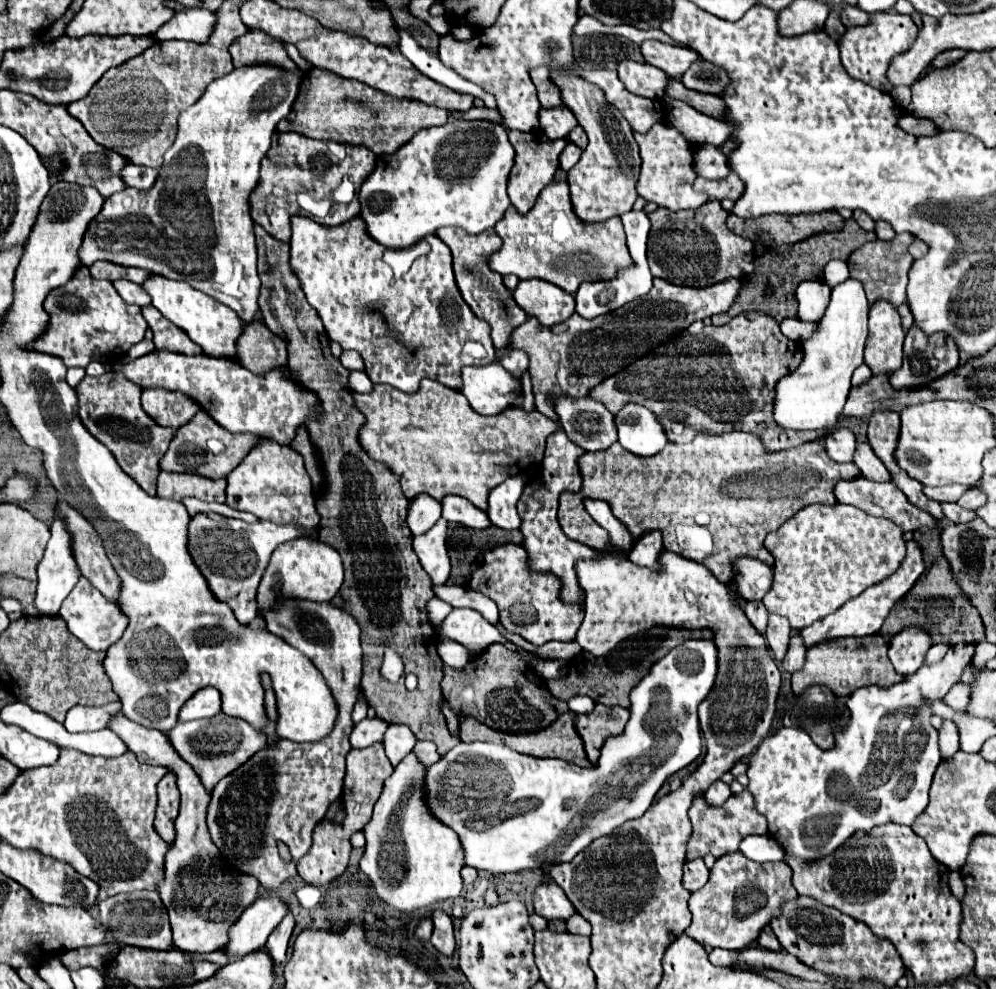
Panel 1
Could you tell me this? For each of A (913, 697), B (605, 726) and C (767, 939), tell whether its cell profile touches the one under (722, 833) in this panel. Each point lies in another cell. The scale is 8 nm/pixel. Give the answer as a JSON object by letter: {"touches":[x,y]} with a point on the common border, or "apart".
{"A":{"touches":[757,811]},"B":"apart","C":"apart"}

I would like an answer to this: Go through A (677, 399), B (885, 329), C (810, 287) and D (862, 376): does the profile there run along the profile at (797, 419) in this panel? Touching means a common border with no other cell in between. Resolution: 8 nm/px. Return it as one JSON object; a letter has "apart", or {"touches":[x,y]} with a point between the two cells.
{"A":{"touches":[773,401]},"B":{"touches":[867,334]},"C":{"touches":[827,305]},"D":{"touches":[853,372]}}

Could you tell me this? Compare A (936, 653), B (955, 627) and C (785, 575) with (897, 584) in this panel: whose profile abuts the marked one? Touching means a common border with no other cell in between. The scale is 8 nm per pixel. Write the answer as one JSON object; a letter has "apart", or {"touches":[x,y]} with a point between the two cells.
{"A":"apart","B":{"touches":[911,587]},"C":{"touches":[859,593]}}

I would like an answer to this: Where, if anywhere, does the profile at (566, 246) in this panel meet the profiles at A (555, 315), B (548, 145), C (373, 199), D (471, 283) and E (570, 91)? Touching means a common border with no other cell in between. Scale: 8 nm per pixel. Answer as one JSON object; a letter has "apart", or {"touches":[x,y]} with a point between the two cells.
{"A":{"touches":[549,282]},"B":{"touches":[533,205]},"C":{"touches":[503,215]},"D":{"touches":[495,252]},"E":{"touches":[577,216]}}

